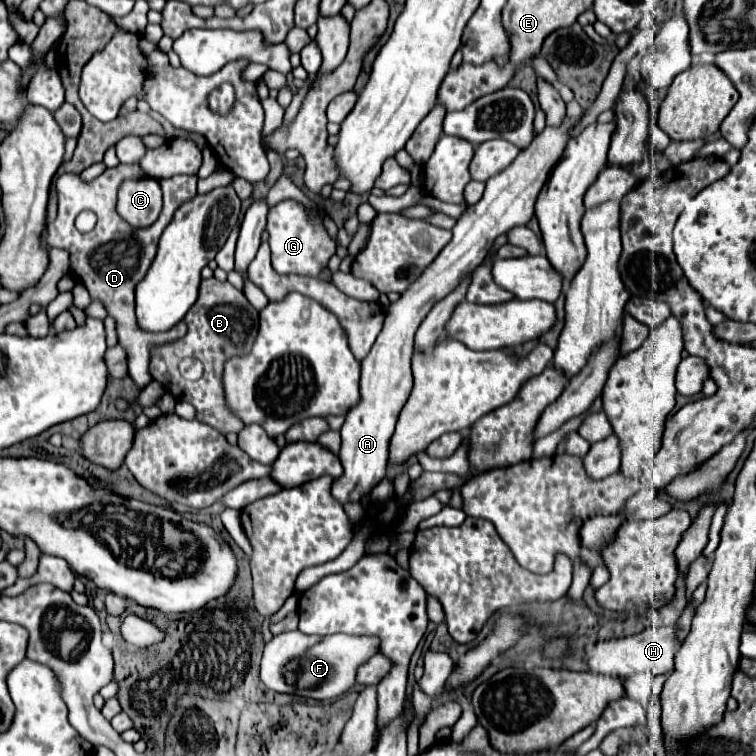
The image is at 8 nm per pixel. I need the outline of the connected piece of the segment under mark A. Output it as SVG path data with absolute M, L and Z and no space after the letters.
M565 120L561 130L545 130L531 142L529 148L521 150L517 162L505 170L505 174L497 174L497 178L489 178L483 198L467 206L467 210L457 218L453 226L451 242L441 250L441 254L433 260L433 266L421 274L405 294L397 302L387 308L387 318L383 330L373 344L369 356L361 362L361 400L347 412L345 424L341 428L341 464L345 468L343 476L333 482L333 494L339 502L361 500L361 496L369 494L369 490L385 478L385 468L389 460L389 440L395 432L395 424L401 408L405 406L411 388L413 388L413 372L411 372L411 356L413 356L413 338L429 314L429 310L443 300L453 288L459 286L487 256L495 238L509 232L515 226L523 226L533 218L535 200L539 190L543 188L547 176L553 166L559 162L565 144L569 140L571 124Z

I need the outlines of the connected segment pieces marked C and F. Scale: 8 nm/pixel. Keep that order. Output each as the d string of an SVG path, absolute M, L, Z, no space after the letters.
M129 180L121 184L117 210L133 228L151 226L163 208L161 186L157 180Z
M299 630L273 636L265 646L261 658L261 682L273 692L295 694L315 700L331 700L345 694L355 682L353 674L365 658L377 654L377 638L355 638L347 634L333 634L325 638L307 636Z

